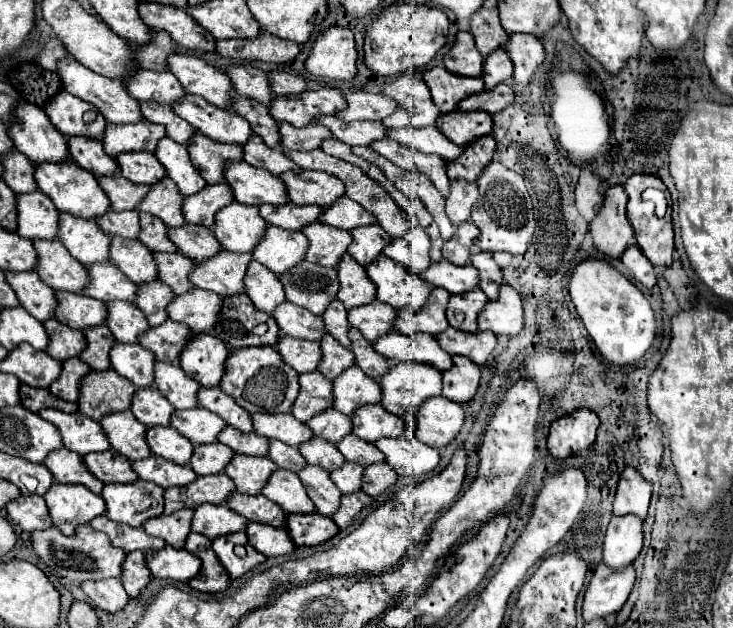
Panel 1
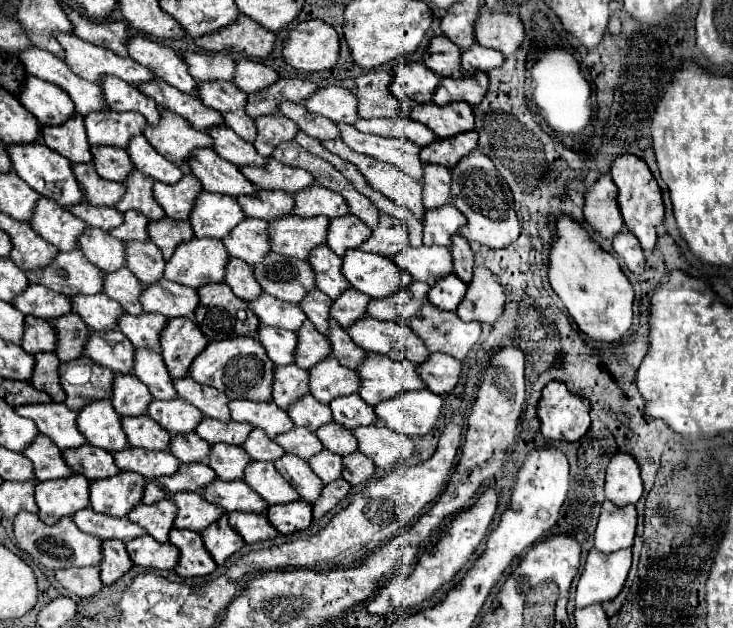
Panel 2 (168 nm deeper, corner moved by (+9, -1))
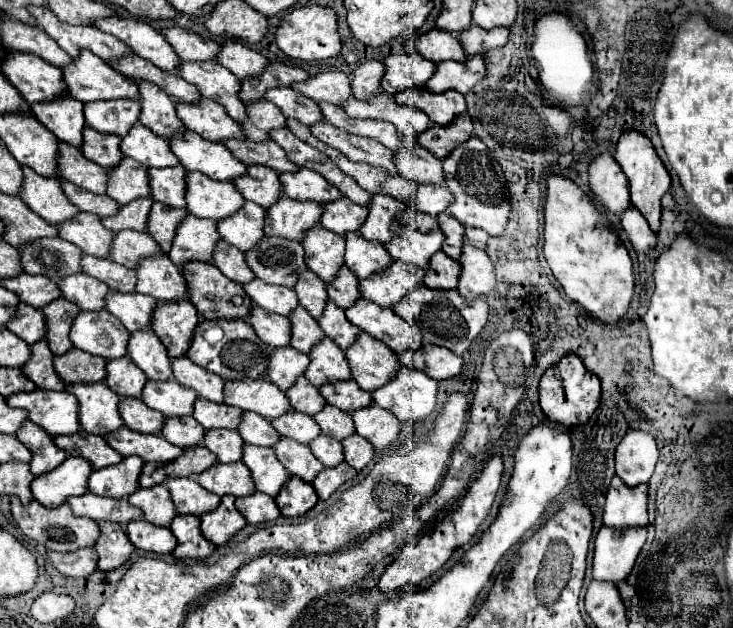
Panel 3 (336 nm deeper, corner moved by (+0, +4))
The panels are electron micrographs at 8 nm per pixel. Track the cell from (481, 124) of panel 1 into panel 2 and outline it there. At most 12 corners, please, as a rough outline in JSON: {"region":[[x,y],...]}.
{"region":[[415,104],[409,114],[437,138],[473,130],[473,110],[457,104]]}

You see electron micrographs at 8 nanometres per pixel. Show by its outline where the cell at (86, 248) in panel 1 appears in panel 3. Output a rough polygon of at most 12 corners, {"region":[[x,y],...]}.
{"region":[[24,169],[20,197],[54,227],[78,215],[60,181]]}

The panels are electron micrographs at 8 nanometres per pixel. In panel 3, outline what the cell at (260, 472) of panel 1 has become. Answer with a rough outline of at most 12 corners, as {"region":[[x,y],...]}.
{"region":[[208,431],[204,445],[220,463],[236,463],[244,439],[236,431]]}

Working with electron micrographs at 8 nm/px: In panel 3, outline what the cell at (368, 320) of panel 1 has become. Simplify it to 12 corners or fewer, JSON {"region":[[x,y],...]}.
{"region":[[342,267],[328,297],[342,309],[360,299],[358,277]]}

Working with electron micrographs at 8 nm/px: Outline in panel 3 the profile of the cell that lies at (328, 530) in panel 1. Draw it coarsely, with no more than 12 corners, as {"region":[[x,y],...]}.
{"region":[[288,481],[276,497],[284,517],[300,517],[316,503],[314,487]]}

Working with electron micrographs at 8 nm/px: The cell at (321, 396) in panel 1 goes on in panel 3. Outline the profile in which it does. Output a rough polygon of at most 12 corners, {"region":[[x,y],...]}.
{"region":[[282,347],[270,353],[274,385],[286,391],[304,375],[308,355]]}

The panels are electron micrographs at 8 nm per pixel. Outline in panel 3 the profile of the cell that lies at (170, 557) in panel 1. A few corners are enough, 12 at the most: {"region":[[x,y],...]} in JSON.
{"region":[[144,519],[128,523],[134,547],[170,555],[176,539],[168,527]]}

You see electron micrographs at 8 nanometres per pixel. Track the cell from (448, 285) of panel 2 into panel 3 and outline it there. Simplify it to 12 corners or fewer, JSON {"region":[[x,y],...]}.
{"region":[[446,253],[434,255],[424,285],[450,291],[458,287],[460,265]]}

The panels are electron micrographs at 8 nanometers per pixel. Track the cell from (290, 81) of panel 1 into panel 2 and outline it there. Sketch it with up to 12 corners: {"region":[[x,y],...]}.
{"region":[[237,56],[233,82],[245,94],[277,82],[261,62]]}

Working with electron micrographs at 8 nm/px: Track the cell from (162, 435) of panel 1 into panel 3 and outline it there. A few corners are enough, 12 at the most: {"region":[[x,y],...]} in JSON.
{"region":[[122,399],[128,429],[160,435],[166,417],[142,399]]}

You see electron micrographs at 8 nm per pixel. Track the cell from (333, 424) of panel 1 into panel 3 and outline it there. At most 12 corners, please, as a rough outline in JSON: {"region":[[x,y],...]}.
{"region":[[304,375],[286,391],[292,409],[316,415],[326,407]]}

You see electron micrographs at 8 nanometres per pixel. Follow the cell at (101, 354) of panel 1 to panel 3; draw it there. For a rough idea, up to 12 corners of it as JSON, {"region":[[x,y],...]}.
{"region":[[62,297],[42,313],[48,347],[66,355],[74,347],[70,327],[80,309]]}

